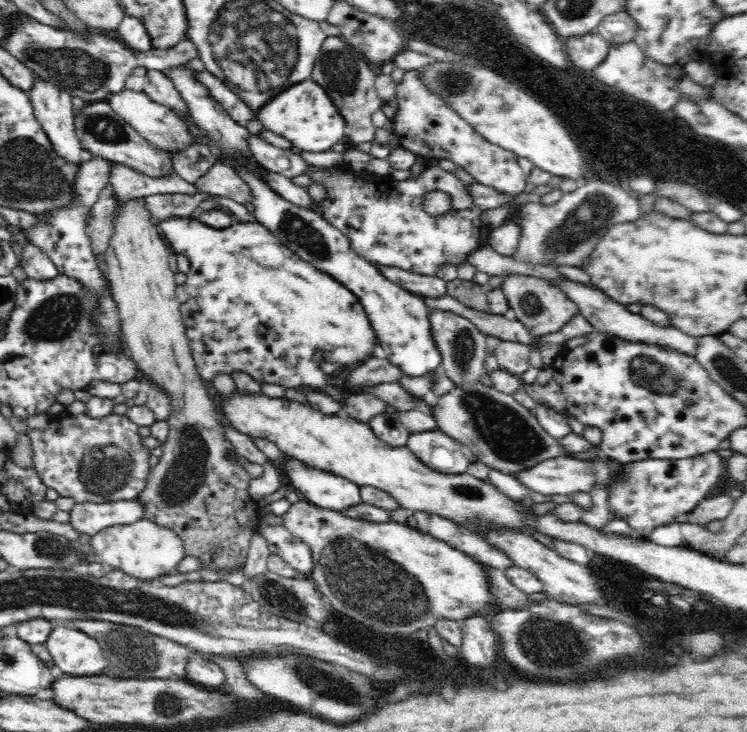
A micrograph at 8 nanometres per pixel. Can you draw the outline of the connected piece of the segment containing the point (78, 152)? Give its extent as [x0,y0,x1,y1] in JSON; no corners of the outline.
[28,77,87,168]

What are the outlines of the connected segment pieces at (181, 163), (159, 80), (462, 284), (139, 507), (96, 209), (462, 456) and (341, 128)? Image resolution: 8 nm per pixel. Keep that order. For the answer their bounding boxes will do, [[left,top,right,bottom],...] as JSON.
[[173,144,217,185],[143,71,191,118],[447,279,491,313],[70,494,149,535],[87,186,114,259],[406,432,471,474],[259,80,346,152]]

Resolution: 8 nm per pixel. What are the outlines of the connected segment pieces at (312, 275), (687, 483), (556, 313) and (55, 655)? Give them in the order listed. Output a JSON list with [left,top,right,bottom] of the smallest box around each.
[[159,218,380,403],[603,451,725,538],[500,273,581,336],[45,627,109,676]]

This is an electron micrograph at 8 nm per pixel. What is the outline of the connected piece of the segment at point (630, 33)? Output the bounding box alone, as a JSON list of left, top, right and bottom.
[595,12,639,45]

